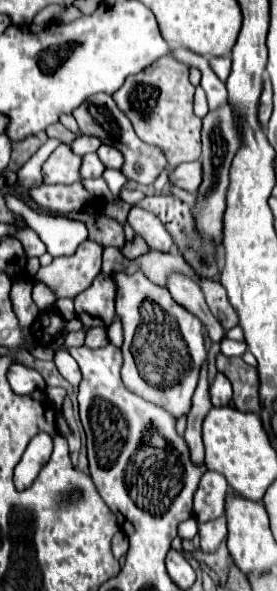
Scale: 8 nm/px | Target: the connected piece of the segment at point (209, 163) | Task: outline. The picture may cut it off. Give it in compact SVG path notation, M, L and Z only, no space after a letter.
M225 102L217 110L207 112L207 116L203 118L203 130L201 130L203 184L195 192L197 200L193 206L193 218L195 218L195 226L201 234L201 238L205 242L213 242L217 248L221 246L221 238L223 238L223 212L225 212L225 196L227 196L227 188L229 188L229 168L231 168L231 162L233 162L237 150L241 148L241 138L239 138L235 118L237 116L235 116L231 104Z

